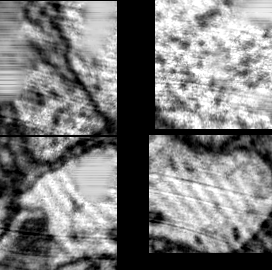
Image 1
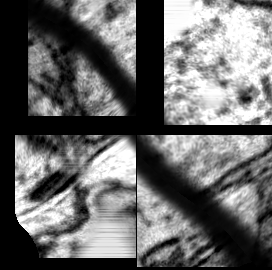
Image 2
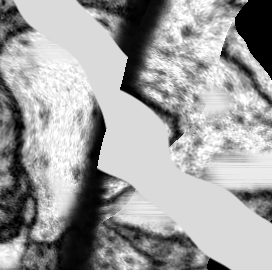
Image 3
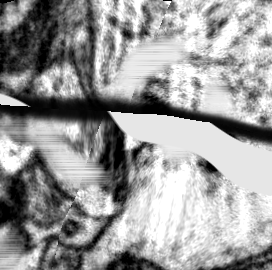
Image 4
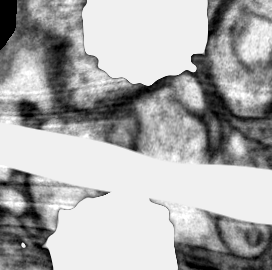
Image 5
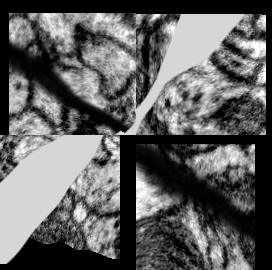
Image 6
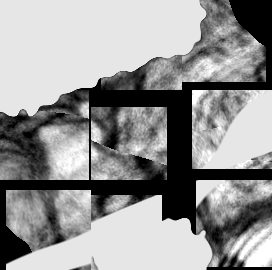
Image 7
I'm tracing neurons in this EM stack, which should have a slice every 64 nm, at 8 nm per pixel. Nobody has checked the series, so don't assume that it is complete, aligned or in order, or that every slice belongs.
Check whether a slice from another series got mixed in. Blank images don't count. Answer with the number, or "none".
6

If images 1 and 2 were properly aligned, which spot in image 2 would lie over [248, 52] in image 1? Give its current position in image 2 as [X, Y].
[258, 66]

